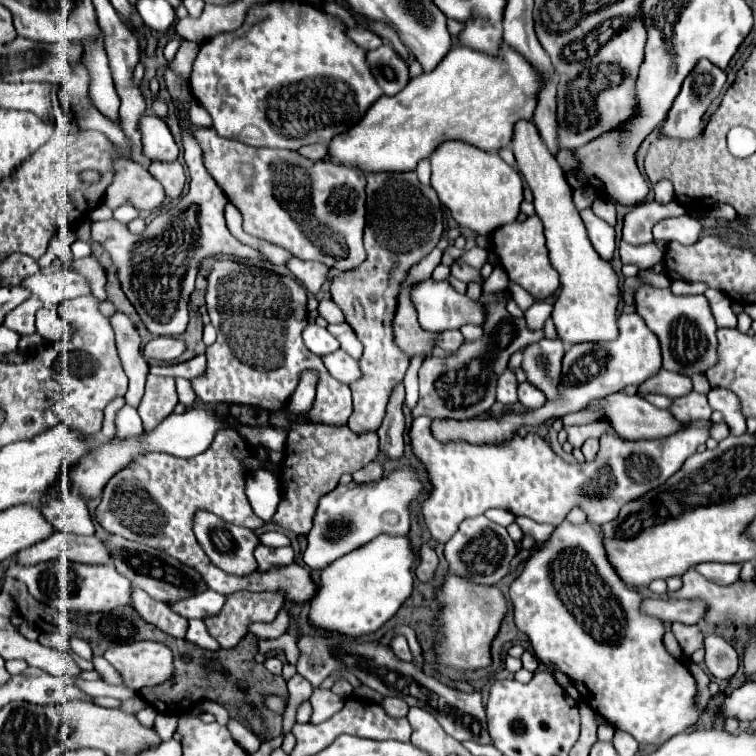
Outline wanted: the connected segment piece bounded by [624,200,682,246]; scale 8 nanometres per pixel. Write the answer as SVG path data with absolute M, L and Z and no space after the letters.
M676 200L670 204L642 202L624 216L624 240L632 246L650 244L654 242L652 226L664 218L678 217L678 214L682 214L682 210Z

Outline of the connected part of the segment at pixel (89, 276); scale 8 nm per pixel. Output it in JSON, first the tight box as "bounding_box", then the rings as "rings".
{"bounding_box":[70,258,106,300],"rings":[[[82,258],[82,260],[74,260],[70,270],[82,274],[88,282],[90,282],[90,290],[94,296],[98,296],[100,300],[106,300],[106,292],[104,292],[104,284],[106,284],[106,274],[102,270],[102,266],[92,258]]]}

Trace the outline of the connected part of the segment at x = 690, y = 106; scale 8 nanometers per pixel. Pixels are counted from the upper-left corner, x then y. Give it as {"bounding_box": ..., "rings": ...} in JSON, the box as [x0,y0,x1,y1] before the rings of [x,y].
{"bounding_box":[662,58,726,138],"rings":[[[706,58],[698,60],[694,70],[686,76],[682,90],[680,90],[678,98],[674,100],[670,112],[668,112],[662,134],[676,136],[676,138],[698,138],[698,134],[702,134],[702,116],[704,116],[706,108],[710,106],[710,102],[720,94],[724,84],[726,84],[726,72],[724,70],[720,70],[718,66],[714,66]]]}

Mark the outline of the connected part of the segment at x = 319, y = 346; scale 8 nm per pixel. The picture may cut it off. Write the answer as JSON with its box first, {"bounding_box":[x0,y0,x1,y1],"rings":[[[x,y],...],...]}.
{"bounding_box":[302,322,338,356],"rings":[[[310,322],[306,326],[306,330],[302,332],[302,338],[304,338],[304,344],[310,352],[314,352],[316,356],[324,356],[324,354],[330,354],[334,350],[338,350],[338,342],[336,338],[322,326],[318,326],[316,322]]]}

